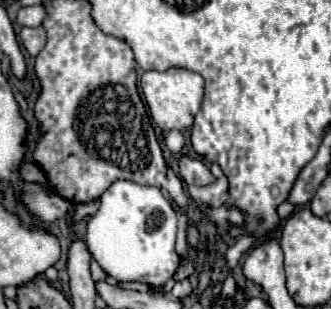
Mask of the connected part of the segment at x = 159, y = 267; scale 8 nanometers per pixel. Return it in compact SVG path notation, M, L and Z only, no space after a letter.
M129 180L113 182L99 198L99 210L87 220L87 236L85 244L95 258L95 262L117 280L135 280L147 286L163 286L169 278L173 278L181 258L175 252L175 236L177 236L177 212L173 204L163 196L163 192L155 186L141 186Z

